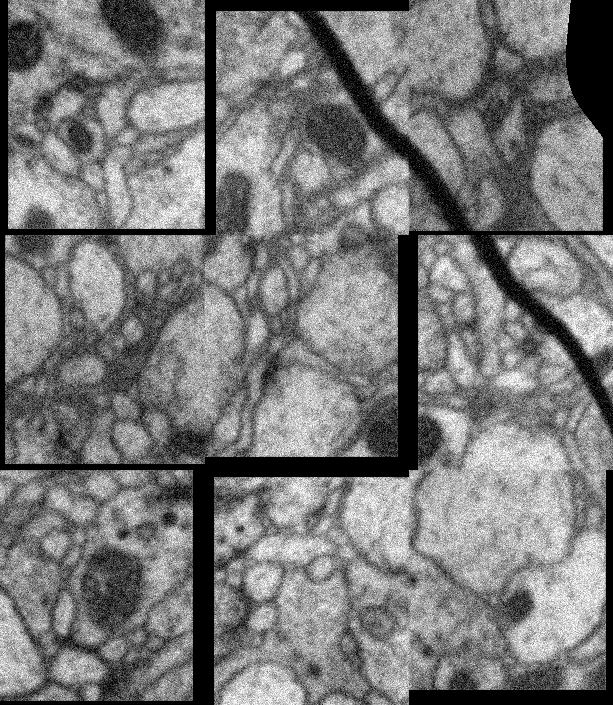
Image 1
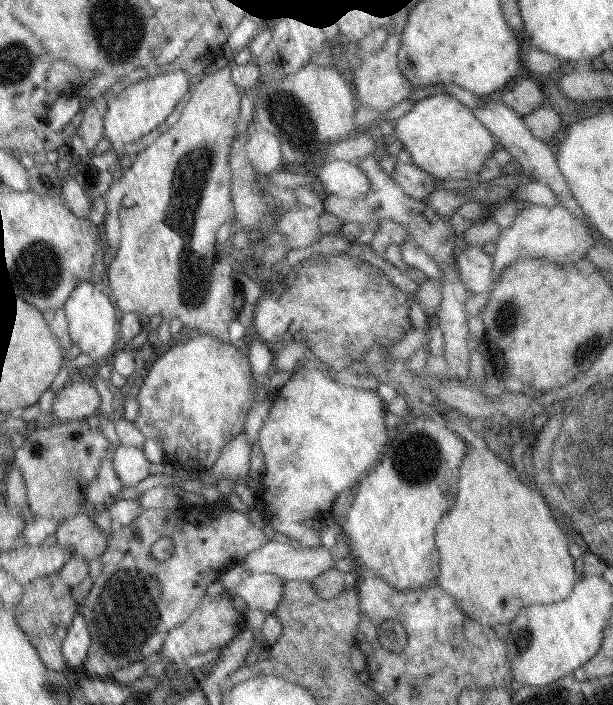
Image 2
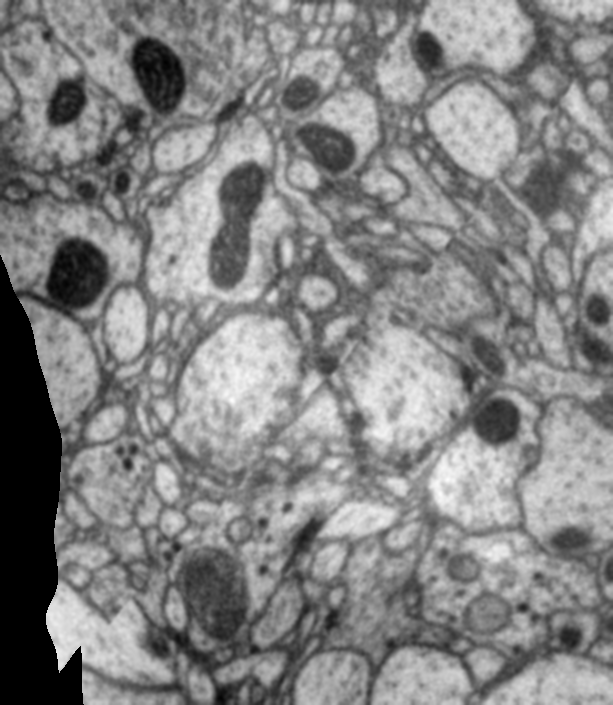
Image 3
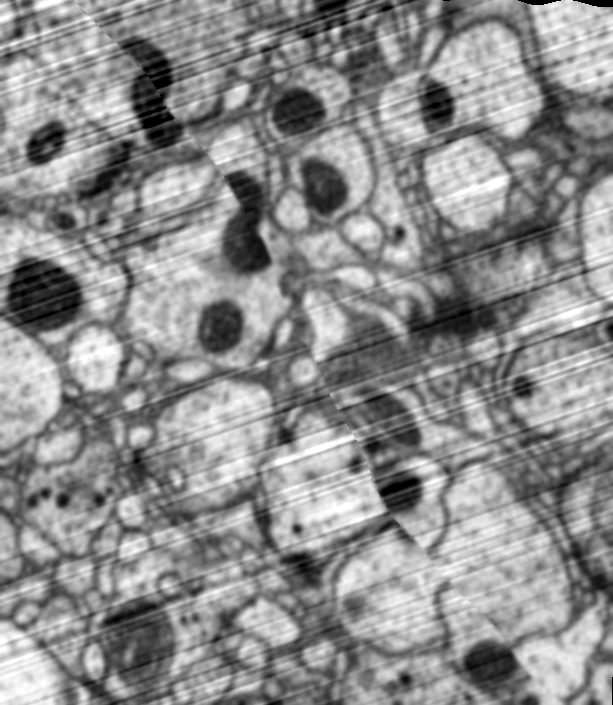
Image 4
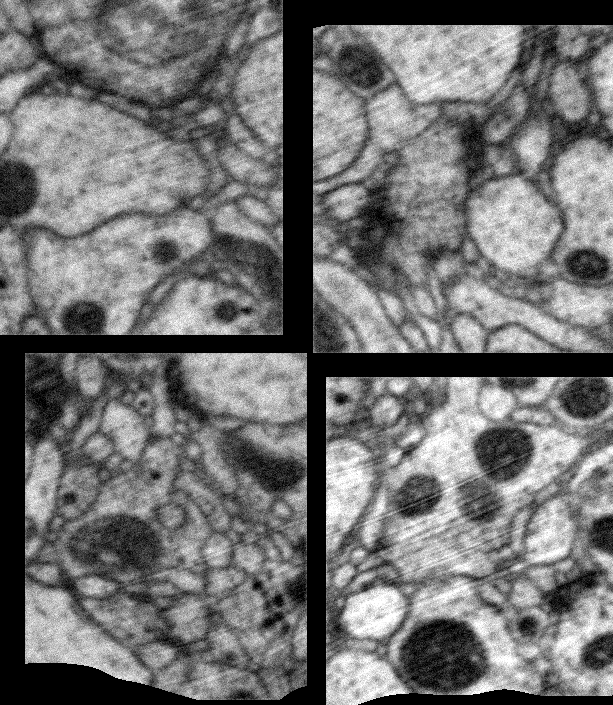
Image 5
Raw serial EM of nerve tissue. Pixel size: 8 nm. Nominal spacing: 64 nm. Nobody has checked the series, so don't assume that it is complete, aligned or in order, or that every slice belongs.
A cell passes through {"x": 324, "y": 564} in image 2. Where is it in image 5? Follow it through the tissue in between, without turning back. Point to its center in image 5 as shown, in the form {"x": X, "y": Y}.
{"x": 129, "y": 434}

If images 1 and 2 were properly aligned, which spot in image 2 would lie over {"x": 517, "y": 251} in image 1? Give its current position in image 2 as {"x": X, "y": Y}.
{"x": 522, "y": 214}

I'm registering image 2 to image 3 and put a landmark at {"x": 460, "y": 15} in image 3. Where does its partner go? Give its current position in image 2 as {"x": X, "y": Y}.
{"x": 445, "y": 39}

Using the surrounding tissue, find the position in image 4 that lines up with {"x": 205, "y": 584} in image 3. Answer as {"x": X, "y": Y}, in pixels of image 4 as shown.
{"x": 129, "y": 634}

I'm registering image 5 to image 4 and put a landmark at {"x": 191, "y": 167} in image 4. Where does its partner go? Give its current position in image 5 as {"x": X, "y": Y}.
{"x": 569, "y": 509}

